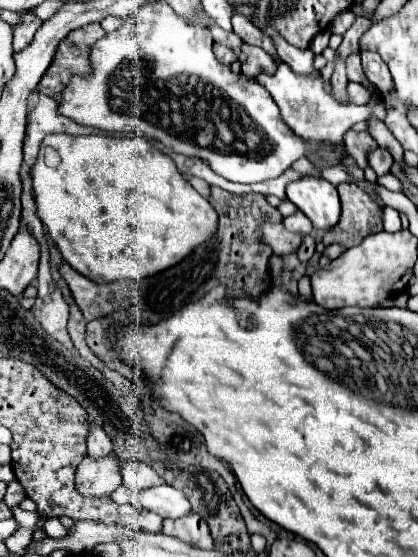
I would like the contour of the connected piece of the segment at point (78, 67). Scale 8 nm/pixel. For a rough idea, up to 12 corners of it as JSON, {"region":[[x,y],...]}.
{"region":[[99,24],[73,30],[39,82],[59,96],[73,74],[89,74],[91,42]]}

